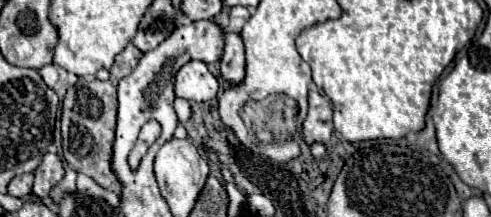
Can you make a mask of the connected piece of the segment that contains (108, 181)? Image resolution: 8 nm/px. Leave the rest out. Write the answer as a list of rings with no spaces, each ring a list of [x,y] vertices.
[[[128,44],[118,54],[118,60],[114,62],[114,76],[108,82],[100,82],[96,78],[90,82],[82,80],[76,86],[68,88],[62,102],[64,160],[68,162],[70,168],[90,176],[104,190],[110,190],[114,194],[120,194],[120,184],[110,170],[110,156],[112,156],[112,142],[114,142],[114,128],[116,128],[116,86],[120,78],[128,76],[136,68],[140,56],[142,52],[134,44]]]

